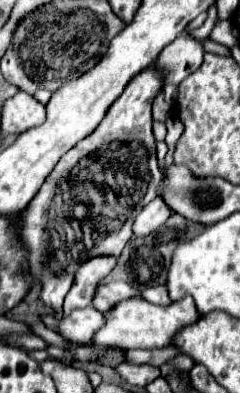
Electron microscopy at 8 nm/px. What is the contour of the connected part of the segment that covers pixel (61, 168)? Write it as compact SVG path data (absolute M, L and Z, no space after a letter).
M146 69L146 71L142 71L142 75L136 75L136 77L126 85L126 91L124 91L124 93L116 99L116 103L110 107L110 111L106 113L106 117L102 119L102 123L94 129L94 133L90 133L86 139L82 139L76 147L72 147L72 149L56 163L56 167L54 167L52 173L46 177L46 181L44 181L44 185L40 187L40 191L34 195L34 199L30 201L30 205L22 211L22 217L16 221L16 229L20 231L24 245L30 247L30 257L28 257L30 271L32 271L34 279L42 283L42 295L40 295L40 297L42 297L42 301L44 301L48 307L52 307L56 313L62 313L62 299L66 297L66 291L70 289L70 285L72 285L72 281L74 281L74 271L78 271L78 267L80 267L86 259L90 259L90 257L94 257L94 255L116 255L116 257L118 257L118 251L122 251L122 247L124 247L124 245L130 241L130 237L132 237L130 227L132 227L132 223L134 223L138 211L142 211L142 207L144 207L146 203L150 203L150 201L156 197L156 187L158 187L158 183L162 181L162 171L160 171L158 161L156 161L156 139L154 139L154 135L152 135L152 101L162 93L164 81L166 81L166 71L164 71L164 69Z

